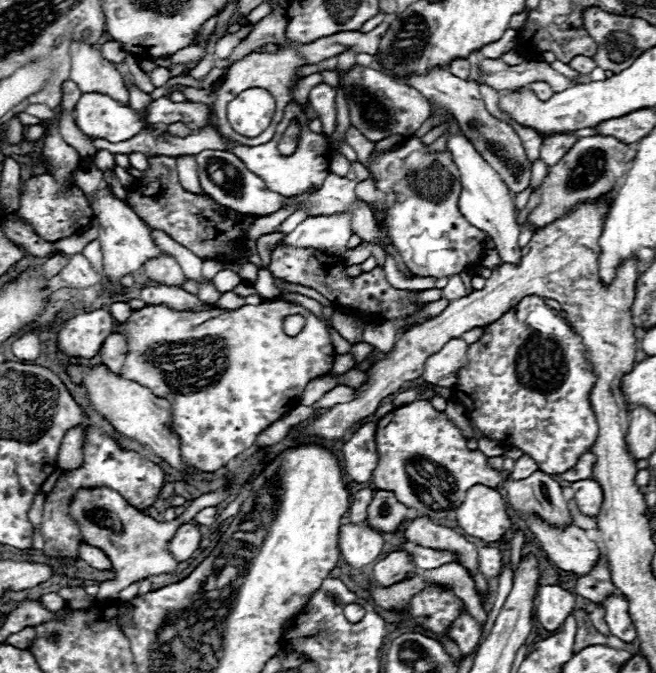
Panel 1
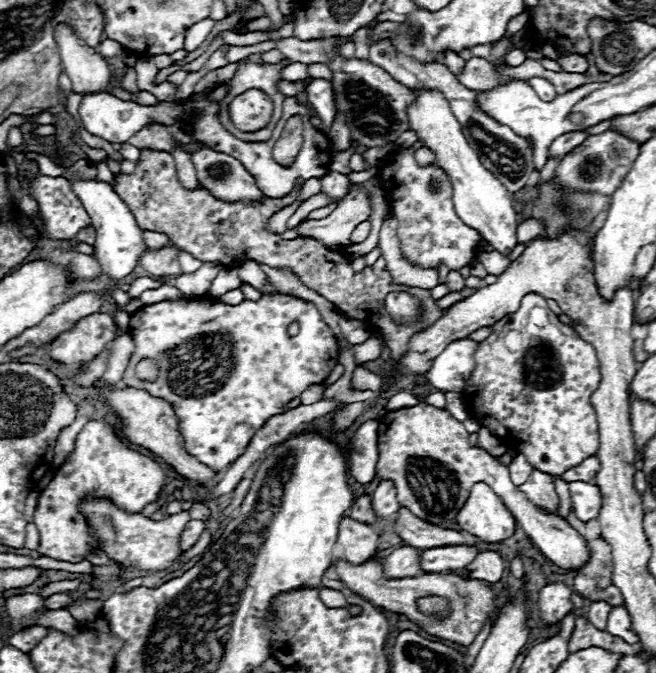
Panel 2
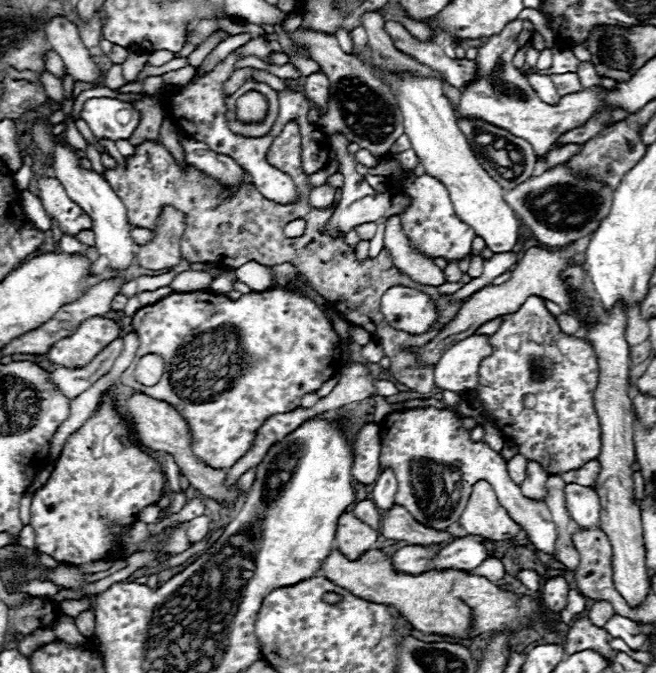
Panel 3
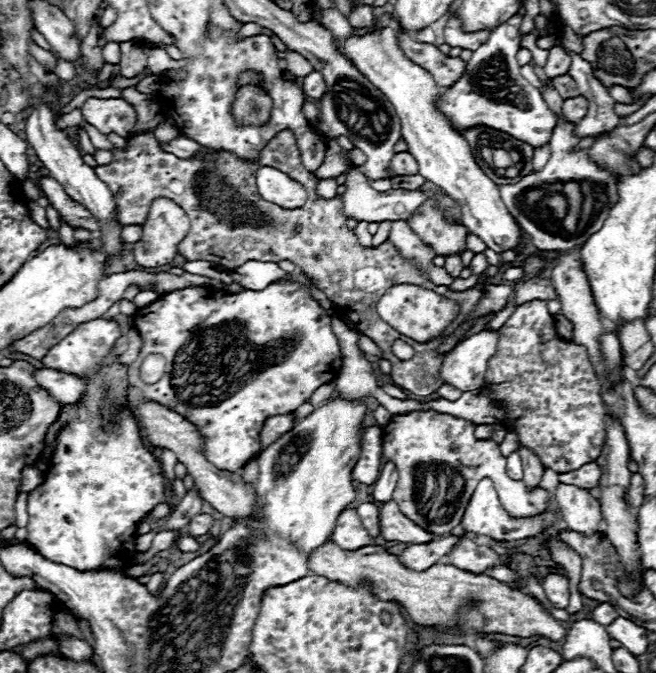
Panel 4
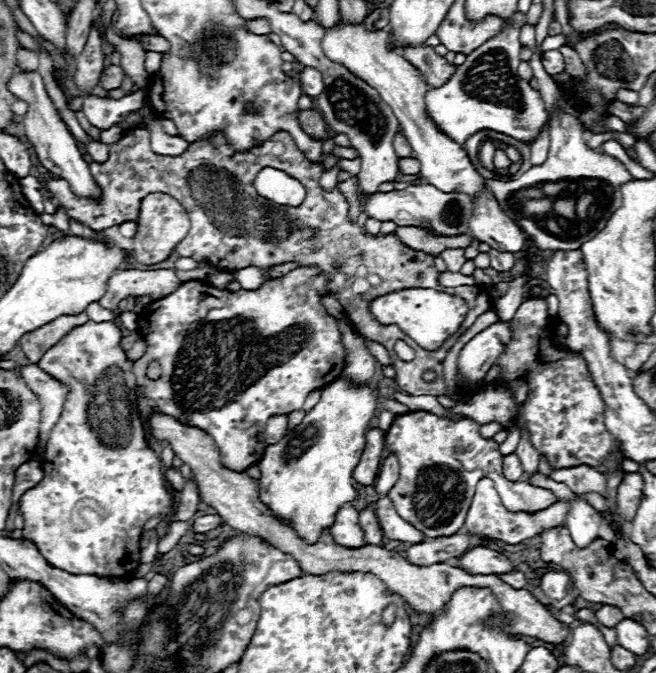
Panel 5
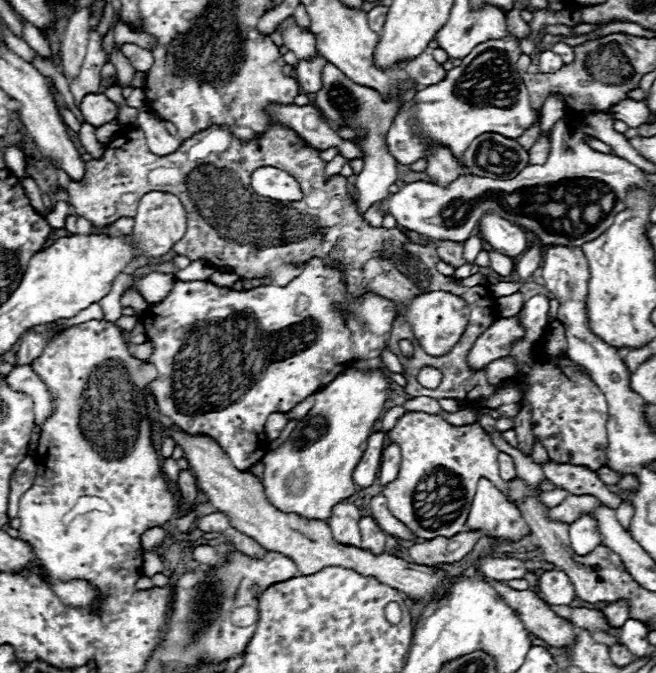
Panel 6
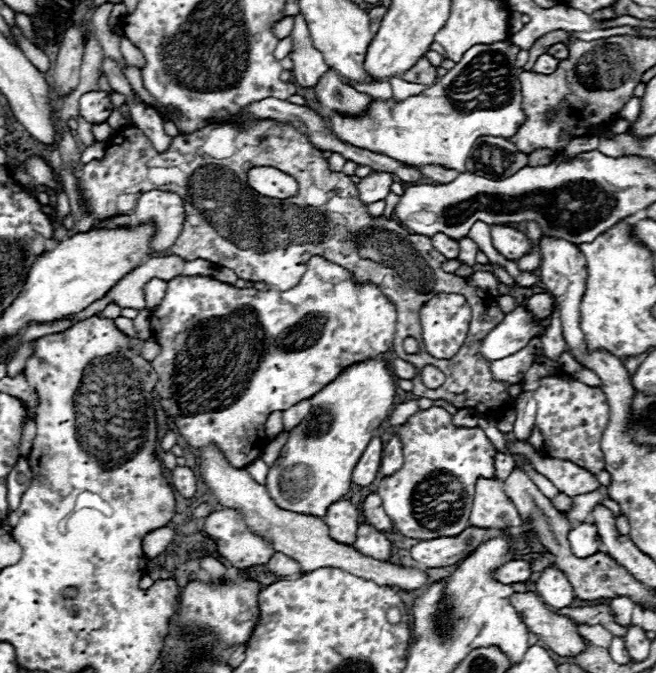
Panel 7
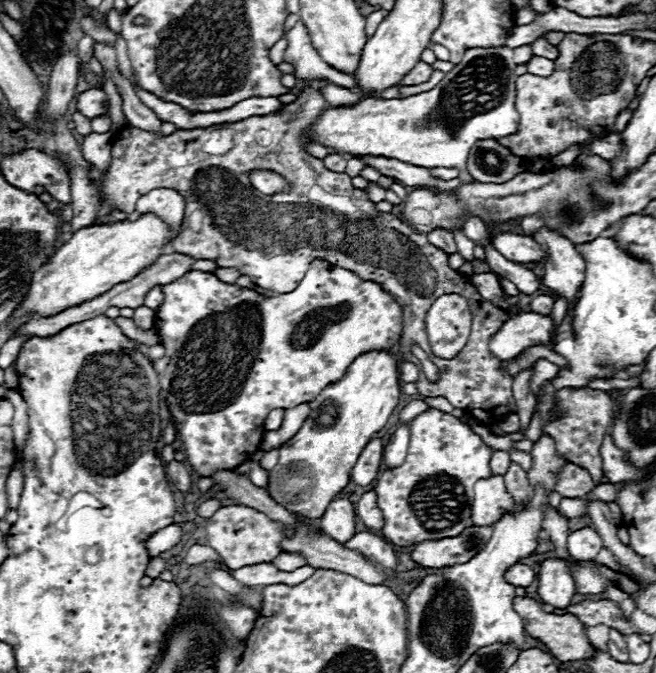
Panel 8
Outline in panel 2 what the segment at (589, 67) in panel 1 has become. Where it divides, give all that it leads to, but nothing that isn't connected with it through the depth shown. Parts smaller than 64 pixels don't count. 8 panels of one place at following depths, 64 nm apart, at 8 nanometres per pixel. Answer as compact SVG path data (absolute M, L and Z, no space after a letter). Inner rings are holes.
M568 54L568 56L558 56L556 58L560 62L560 66L566 72L586 72L588 70L588 60L584 56L578 54Z

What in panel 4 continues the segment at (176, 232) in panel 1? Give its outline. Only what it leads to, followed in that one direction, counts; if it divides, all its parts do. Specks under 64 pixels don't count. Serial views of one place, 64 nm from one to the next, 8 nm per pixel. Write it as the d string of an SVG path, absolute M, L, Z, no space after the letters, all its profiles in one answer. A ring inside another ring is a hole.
M282 130L278 132L270 142L268 146L260 152L260 166L274 166L274 168L280 168L282 172L286 172L288 176L292 176L296 182L300 182L306 190L308 190L308 198L306 198L306 204L300 206L300 208L280 208L272 202L266 202L264 198L258 196L256 192L256 182L254 182L254 174L256 174L256 166L254 164L244 164L240 160L236 160L236 156L228 154L228 152L218 152L216 154L222 162L222 170L220 168L214 168L212 164L208 162L200 162L198 158L190 158L190 160L180 160L176 156L172 156L170 152L164 152L158 144L158 140L154 138L152 132L146 132L146 134L140 134L140 136L132 136L128 138L128 150L114 150L114 160L108 164L108 166L96 166L96 174L100 176L100 180L104 180L110 188L110 192L114 194L116 198L116 204L118 204L118 220L120 224L138 224L142 226L146 222L146 216L150 212L150 204L156 200L156 198L170 198L174 200L176 204L180 204L180 208L184 208L188 220L190 220L190 230L188 230L188 236L180 242L180 254L186 258L186 260L206 260L206 262L212 262L216 266L222 266L226 270L234 270L238 266L242 266L244 262L248 260L258 260L258 262L280 262L280 260L290 260L294 262L304 274L308 274L312 278L312 282L328 296L328 300L332 300L344 316L348 316L348 320L352 322L352 326L358 330L358 332L364 332L368 338L372 338L384 352L384 358L392 362L392 380L396 386L416 394L416 396L428 396L428 394L434 394L440 386L442 386L442 380L438 378L438 366L442 365L444 354L437 352L439 344L443 338L432 339L428 343L418 343L400 332L396 332L394 328L390 328L378 314L376 314L376 302L380 300L380 296L394 284L414 284L414 286L422 286L422 288L428 288L428 290L434 290L438 294L442 294L444 298L448 300L454 300L460 304L460 312L455 321L447 328L449 332L446 334L452 334L456 327L462 323L470 314L470 308L476 304L476 300L480 298L480 290L466 290L466 292L450 292L448 288L442 288L442 286L434 286L432 282L428 282L428 278L414 270L404 258L398 256L396 248L386 240L382 246L378 248L362 248L354 236L354 232L350 232L344 224L344 216L342 216L342 198L336 196L332 200L320 200L316 198L314 190L316 190L316 176L312 172L308 172L304 166L302 166L302 160L300 160L300 150L298 150L298 144L294 140L294 134L288 132L288 130ZM240 224L258 224L258 230L236 230L236 226ZM294 224L300 224L302 230L300 234L292 234L292 226ZM396 340L404 340L406 344L410 344L416 354L414 358L410 360L400 360L392 354L392 344Z

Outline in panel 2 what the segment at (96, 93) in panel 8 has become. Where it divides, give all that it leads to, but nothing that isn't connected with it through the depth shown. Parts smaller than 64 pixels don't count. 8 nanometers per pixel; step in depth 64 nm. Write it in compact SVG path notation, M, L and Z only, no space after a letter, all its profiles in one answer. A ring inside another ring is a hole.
M100 92L100 94L88 94L82 98L78 116L80 116L82 126L90 134L94 134L102 140L108 140L112 144L122 144L130 136L134 136L142 126L146 126L150 122L158 122L158 124L166 124L166 126L176 124L184 116L184 112L182 112L182 104L176 104L176 102L158 102L154 106L140 106L134 102L124 102L112 94Z

